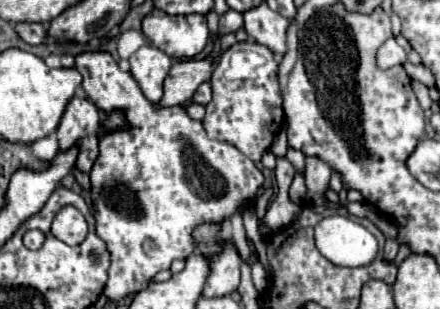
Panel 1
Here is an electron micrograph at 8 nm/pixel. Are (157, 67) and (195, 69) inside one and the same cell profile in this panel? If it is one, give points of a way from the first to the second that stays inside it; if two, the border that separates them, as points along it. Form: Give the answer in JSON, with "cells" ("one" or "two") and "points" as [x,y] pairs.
{"cells":"two","points":[[154,103],[159,103],[159,100],[161,100],[162,98],[163,84],[165,78],[169,75],[171,66],[173,66],[175,60]]}

